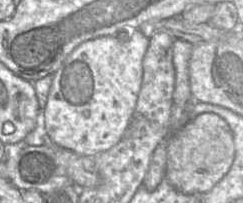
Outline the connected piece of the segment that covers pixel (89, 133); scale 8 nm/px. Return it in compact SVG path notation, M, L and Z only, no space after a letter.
M123 29L115 36L103 36L81 43L54 73L46 107L41 115L41 132L52 143L79 155L94 157L115 146L134 113L143 79L143 58L149 46L140 29Z

